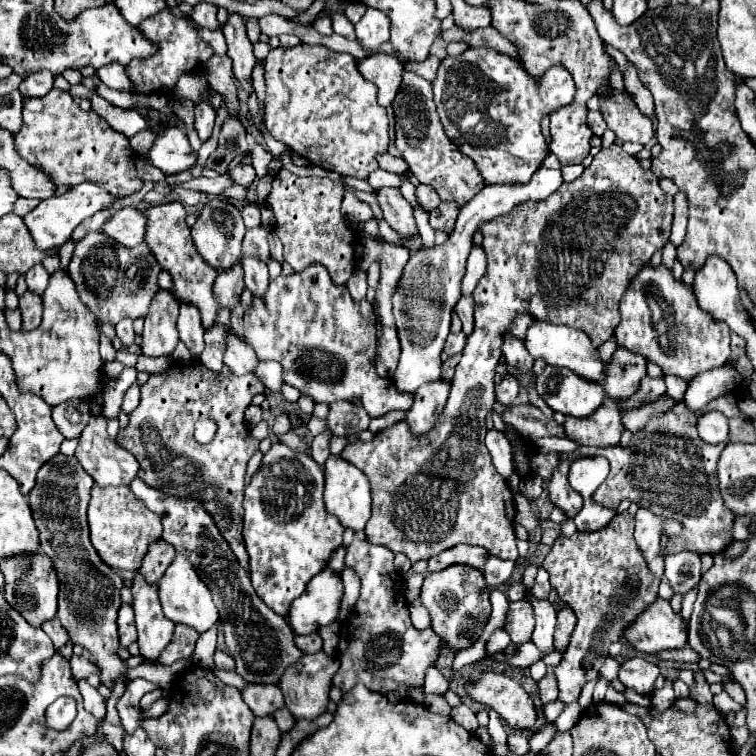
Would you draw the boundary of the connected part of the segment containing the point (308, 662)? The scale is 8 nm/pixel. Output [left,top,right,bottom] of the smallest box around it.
[279,651,339,719]

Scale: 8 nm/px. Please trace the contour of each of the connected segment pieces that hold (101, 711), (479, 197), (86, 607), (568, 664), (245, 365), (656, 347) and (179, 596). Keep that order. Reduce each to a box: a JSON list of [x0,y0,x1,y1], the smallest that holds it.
[[77,679,105,719],[393,167,563,393],[29,453,127,685],[543,513,659,705],[225,329,259,375],[615,261,753,381],[159,553,219,633]]

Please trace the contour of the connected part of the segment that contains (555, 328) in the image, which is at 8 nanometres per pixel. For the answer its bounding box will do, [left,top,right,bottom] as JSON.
[525,321,605,383]

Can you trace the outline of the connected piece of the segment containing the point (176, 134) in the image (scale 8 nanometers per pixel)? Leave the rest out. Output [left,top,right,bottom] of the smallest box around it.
[143,127,197,175]

